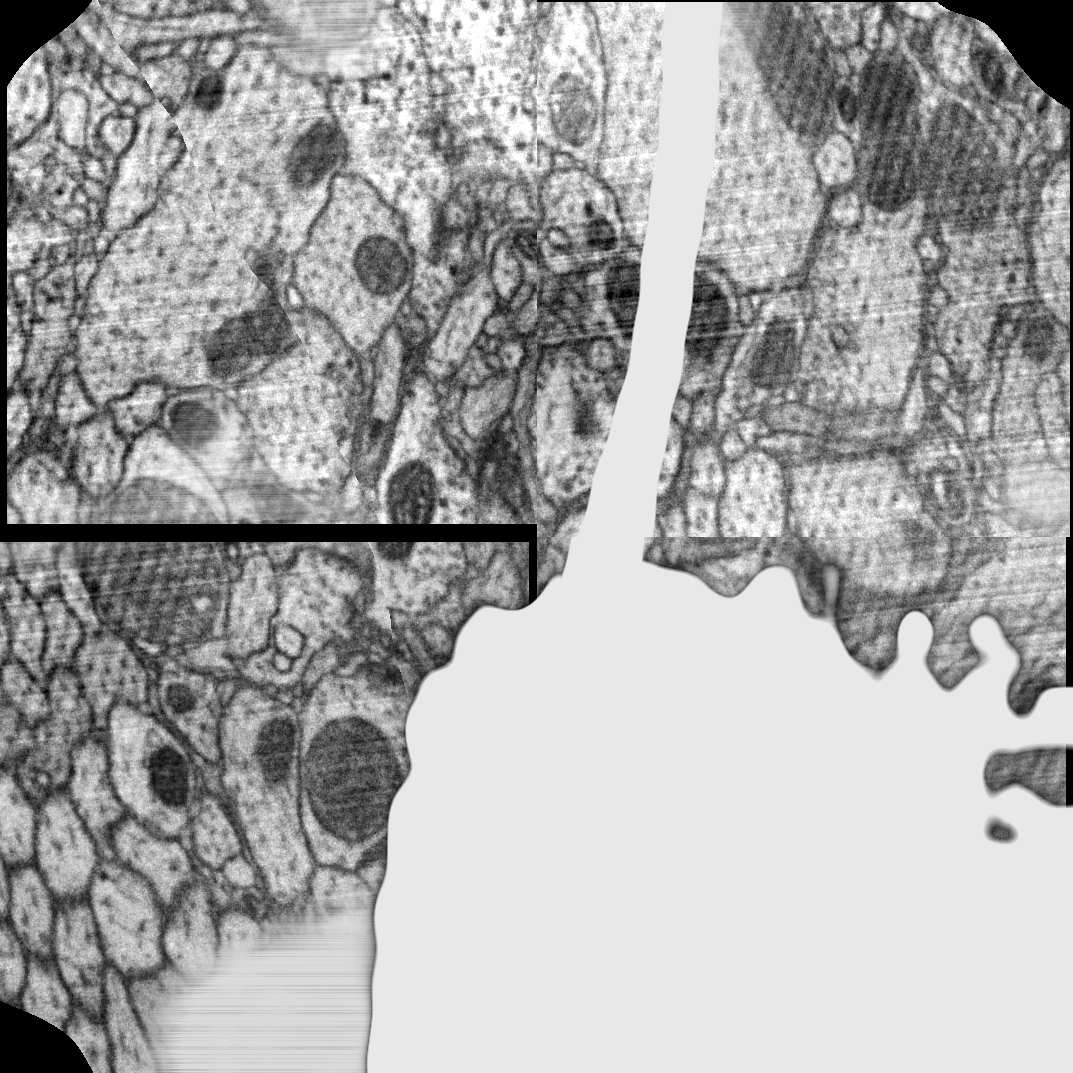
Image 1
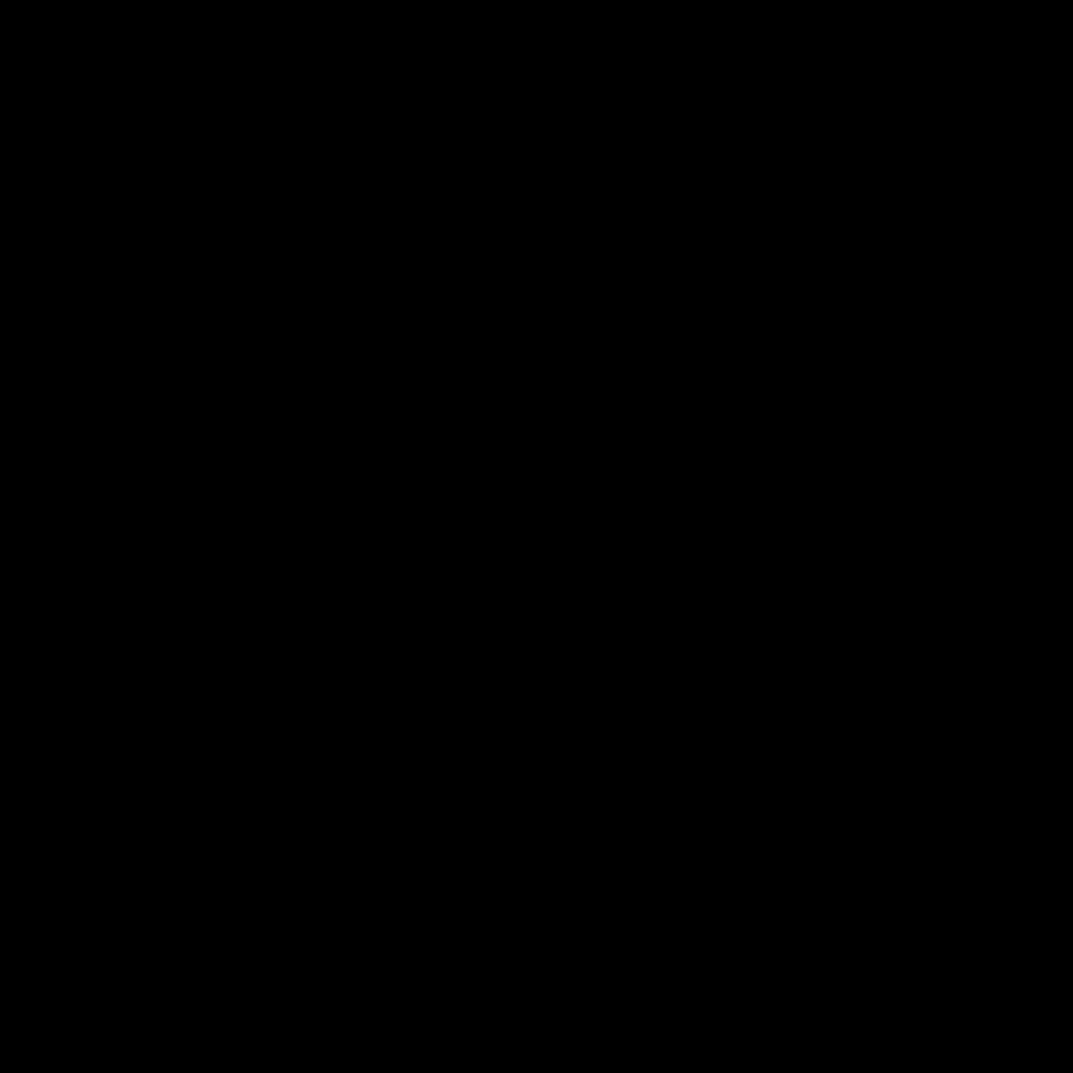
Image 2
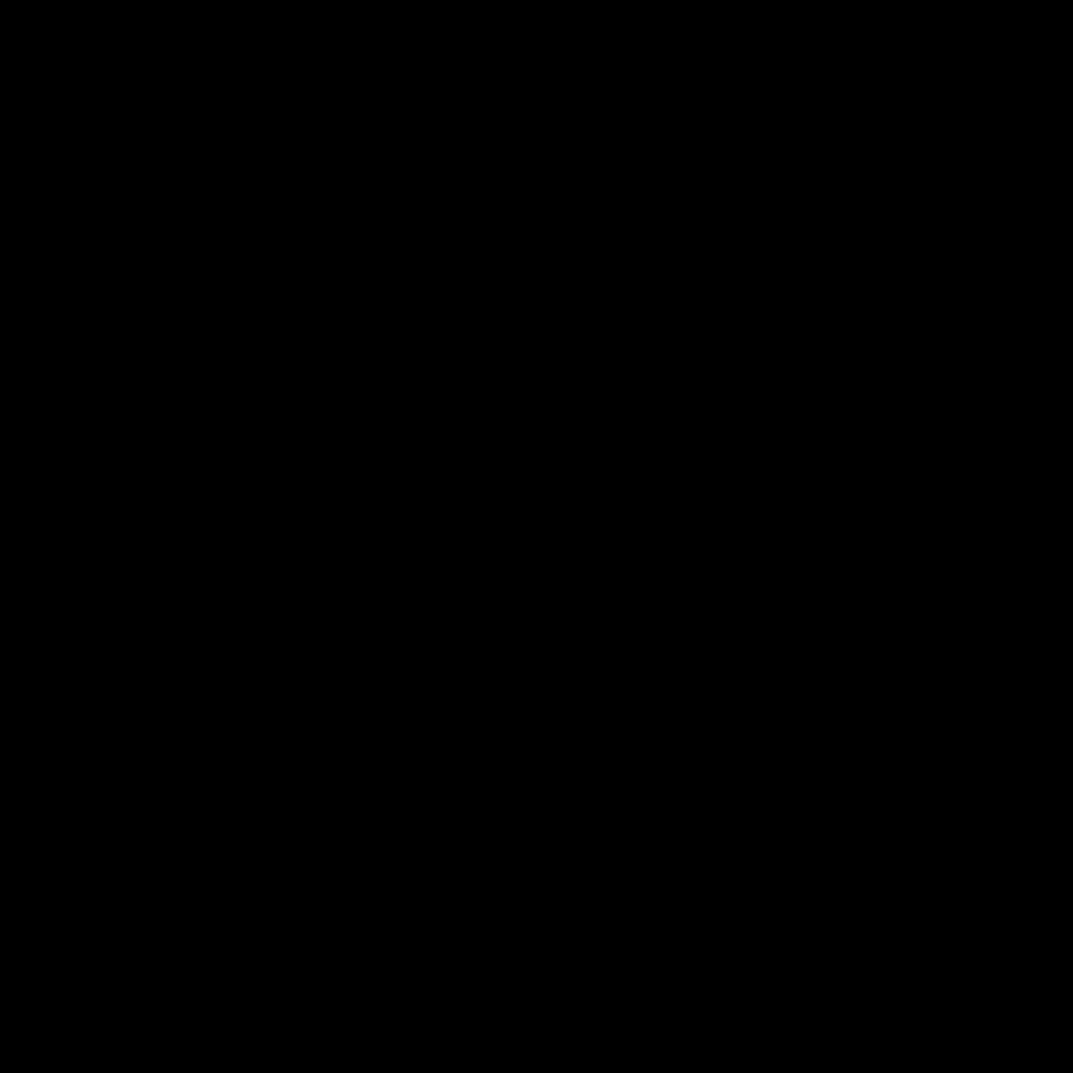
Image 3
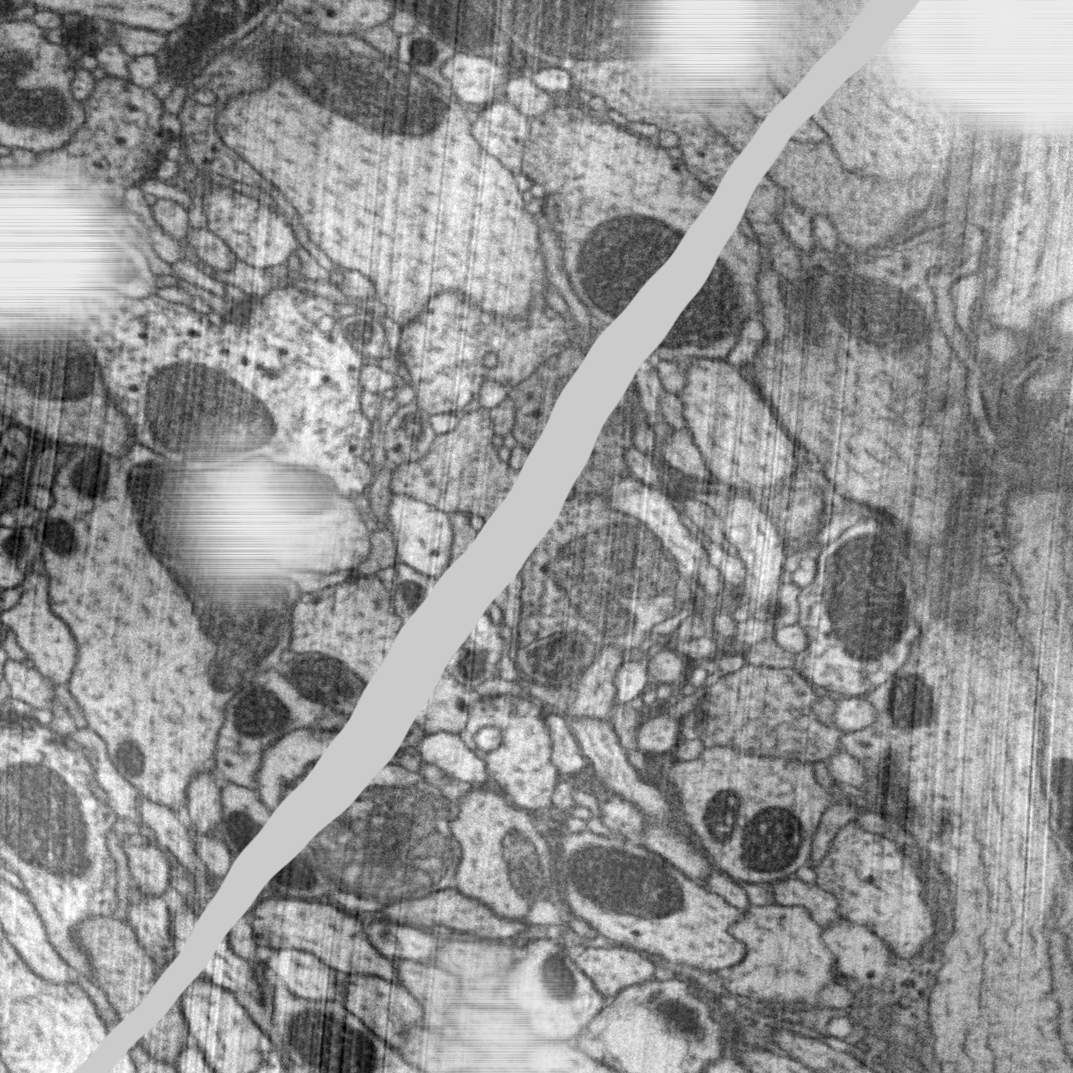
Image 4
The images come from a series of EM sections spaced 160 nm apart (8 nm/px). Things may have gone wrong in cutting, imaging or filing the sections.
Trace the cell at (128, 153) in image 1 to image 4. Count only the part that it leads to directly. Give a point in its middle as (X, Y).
(48, 642)

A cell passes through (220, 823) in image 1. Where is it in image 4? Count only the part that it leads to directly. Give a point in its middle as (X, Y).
(611, 970)

